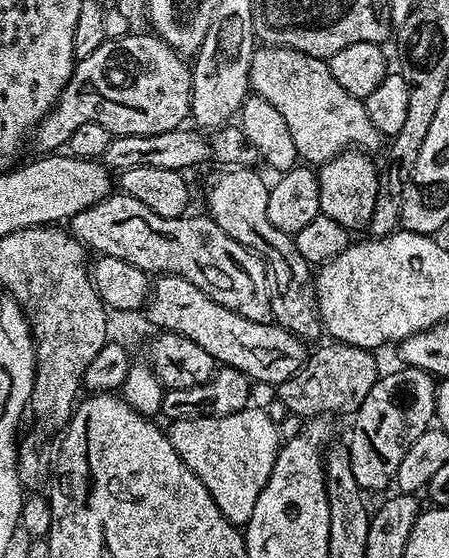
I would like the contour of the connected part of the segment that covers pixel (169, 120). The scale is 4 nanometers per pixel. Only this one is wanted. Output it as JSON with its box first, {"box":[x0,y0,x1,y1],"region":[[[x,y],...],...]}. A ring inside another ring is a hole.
{"box":[32,32,191,156],"region":[[[131,32],[123,38],[107,38],[90,56],[77,59],[72,76],[60,92],[57,104],[34,127],[32,142],[34,138],[37,153],[45,156],[61,151],[69,143],[72,132],[80,128],[80,124],[104,124],[104,128],[108,128],[114,136],[148,136],[179,129],[185,123],[182,121],[190,118],[191,75],[191,63],[153,33]]]}

